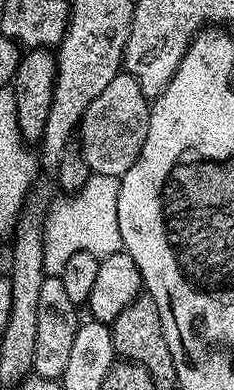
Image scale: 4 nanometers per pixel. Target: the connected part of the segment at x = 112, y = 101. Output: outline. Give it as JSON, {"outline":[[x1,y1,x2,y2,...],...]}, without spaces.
{"outline":[[124,71,118,73,103,94,91,103,79,126,79,144,81,155,94,176,119,179,134,166,146,143,150,108,149,99,143,95,138,81]]}

